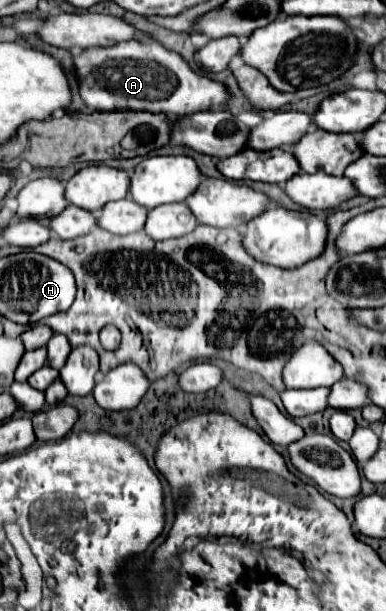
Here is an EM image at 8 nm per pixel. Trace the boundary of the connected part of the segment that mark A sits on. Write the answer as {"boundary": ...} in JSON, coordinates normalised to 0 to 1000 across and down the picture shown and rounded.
{"boundary":[[[337,64],[285,77],[233,77],[187,93],[202,152],[233,182],[394,182],[456,198],[508,182],[580,175],[591,155],[575,136],[503,119],[451,83],[394,64]]]}

